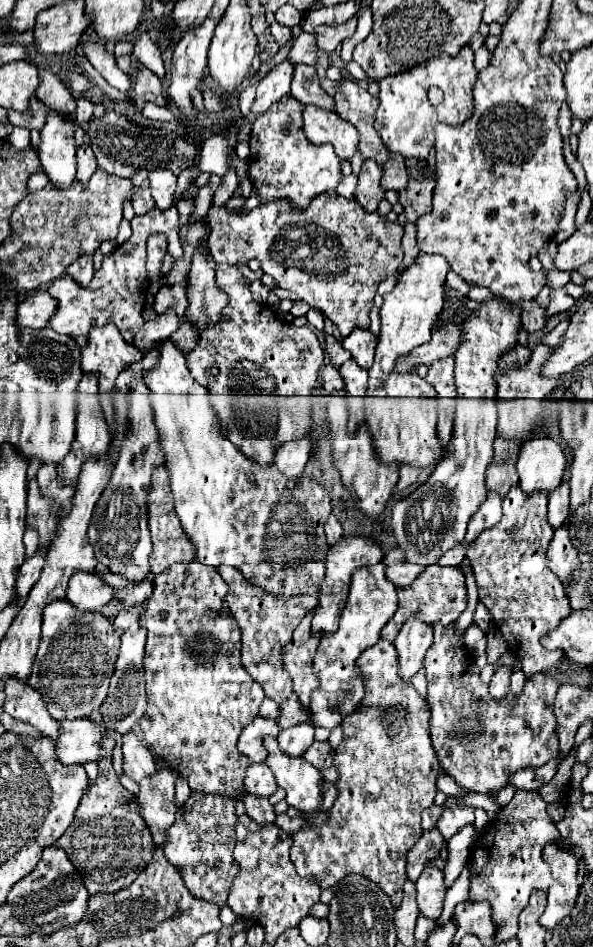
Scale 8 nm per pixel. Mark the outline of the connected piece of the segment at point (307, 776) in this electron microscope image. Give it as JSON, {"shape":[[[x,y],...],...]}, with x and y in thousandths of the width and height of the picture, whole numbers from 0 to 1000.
{"shape":[[[452,777],[445,788],[452,792],[449,809],[465,819],[469,830],[482,834],[486,851],[496,851],[509,860],[530,857],[543,849],[546,822],[540,813],[526,811],[526,807],[513,800],[482,800],[462,777]]]}

